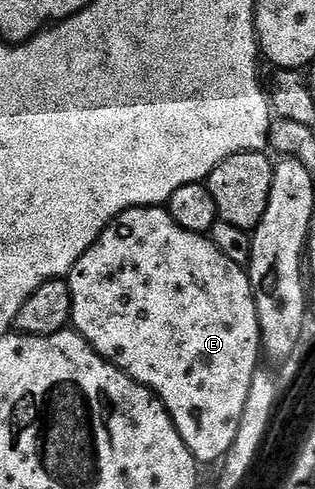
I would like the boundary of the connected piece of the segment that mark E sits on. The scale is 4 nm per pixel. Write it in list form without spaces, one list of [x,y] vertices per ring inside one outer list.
[[[135,206],[123,209],[120,216],[116,216],[104,227],[102,234],[76,260],[68,275],[70,295],[72,296],[73,329],[85,338],[87,344],[102,358],[108,359],[117,370],[122,370],[130,378],[134,378],[141,386],[148,386],[150,391],[162,399],[166,411],[172,416],[184,444],[198,459],[199,463],[217,463],[223,459],[236,438],[240,428],[241,413],[244,411],[248,392],[255,385],[254,373],[258,370],[258,356],[263,353],[262,334],[257,318],[257,306],[250,277],[247,271],[238,263],[233,263],[207,235],[188,232],[172,220],[169,209],[162,206]]]

